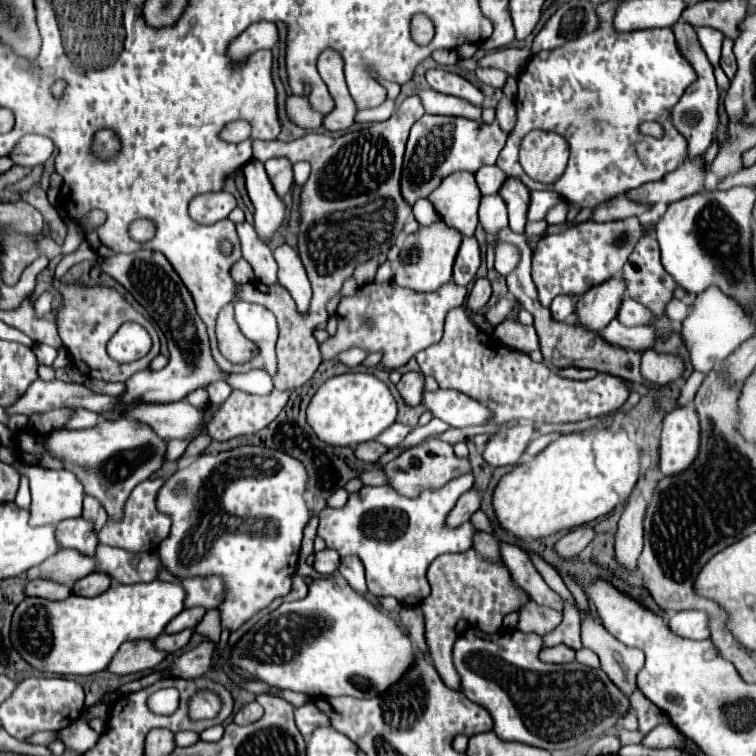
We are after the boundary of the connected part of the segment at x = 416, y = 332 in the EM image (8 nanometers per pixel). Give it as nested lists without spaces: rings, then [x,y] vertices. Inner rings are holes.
[[[392,281],[366,283],[358,287],[354,295],[340,299],[336,311],[338,333],[334,337],[328,337],[320,345],[322,359],[334,359],[338,357],[338,353],[358,345],[362,349],[368,349],[370,353],[384,351],[384,367],[398,369],[406,365],[416,351],[422,351],[440,341],[446,313],[454,307],[462,307],[466,301],[466,293],[468,291],[456,283],[448,283],[434,293],[414,293],[410,289],[396,287]],[[366,289],[372,291],[366,295]]]

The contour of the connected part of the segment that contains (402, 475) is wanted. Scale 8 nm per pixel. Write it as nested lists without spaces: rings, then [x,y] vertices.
[[[432,439],[432,441],[426,441],[426,443],[418,445],[418,447],[408,449],[400,457],[396,457],[394,461],[386,463],[384,471],[386,471],[388,479],[390,479],[390,487],[394,487],[400,495],[416,497],[420,491],[424,491],[428,487],[442,487],[450,479],[470,471],[470,463],[468,463],[468,459],[458,459],[454,455],[454,451],[452,451],[452,445]]]

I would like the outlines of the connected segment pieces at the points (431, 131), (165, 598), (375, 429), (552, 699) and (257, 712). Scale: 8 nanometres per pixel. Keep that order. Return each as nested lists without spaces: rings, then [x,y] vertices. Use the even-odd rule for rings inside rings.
[[[424,115],[414,123],[408,137],[400,179],[400,191],[404,201],[408,205],[414,205],[418,199],[428,199],[428,195],[440,185],[444,175],[452,175],[456,171],[476,173],[482,165],[494,165],[504,143],[506,135],[500,131],[496,121],[482,123],[464,117]]]
[[[178,583],[114,585],[96,597],[70,595],[64,601],[26,597],[12,617],[12,645],[36,669],[56,675],[92,675],[104,671],[118,647],[132,639],[156,639],[184,609],[184,587]]]
[[[348,373],[328,379],[308,405],[308,423],[316,435],[330,445],[356,447],[358,443],[376,439],[388,429],[398,415],[398,403],[386,383],[368,373]]]
[[[468,627],[454,643],[454,665],[460,675],[460,691],[474,703],[488,709],[494,719],[494,733],[502,741],[518,741],[532,747],[540,747],[546,751],[554,749],[568,749],[586,739],[592,739],[608,733],[618,717],[624,717],[630,709],[628,699],[616,689],[616,685],[608,679],[602,669],[592,669],[572,661],[568,665],[550,665],[540,661],[538,653],[544,647],[542,637],[536,633],[522,633],[520,629],[502,629],[492,635],[482,633],[476,627]]]
[[[252,701],[252,703],[244,705],[244,707],[236,713],[234,723],[238,723],[238,725],[248,725],[248,723],[254,723],[254,721],[258,721],[258,719],[262,717],[262,713],[264,713],[264,709],[262,709],[256,701]]]

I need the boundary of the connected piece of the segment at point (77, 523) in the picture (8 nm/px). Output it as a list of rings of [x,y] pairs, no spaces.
[[[84,517],[66,519],[58,523],[56,539],[62,547],[78,549],[80,553],[86,553],[86,555],[94,555],[98,547],[98,537],[96,537],[96,531],[92,529],[92,521]]]

